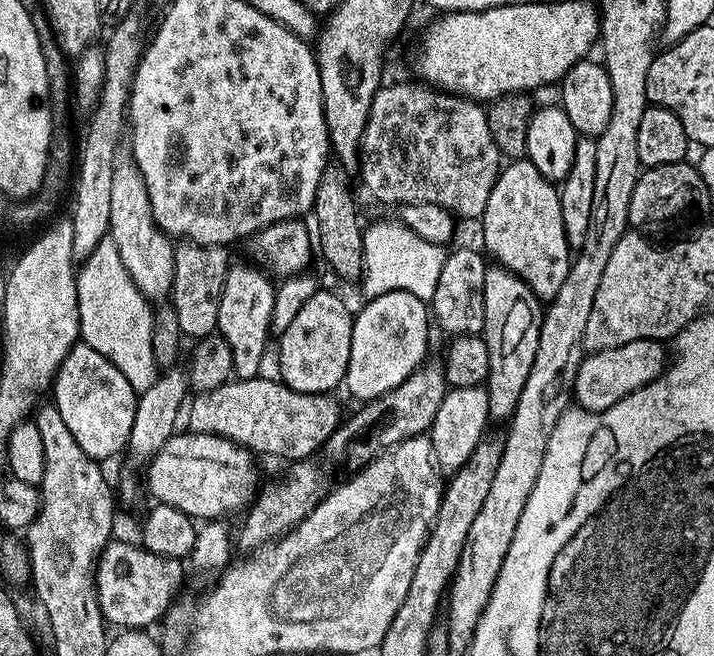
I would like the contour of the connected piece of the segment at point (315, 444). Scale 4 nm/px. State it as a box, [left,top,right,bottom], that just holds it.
[186,379,342,462]

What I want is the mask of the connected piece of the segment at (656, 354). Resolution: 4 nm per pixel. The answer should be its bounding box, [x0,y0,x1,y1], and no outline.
[575,340,669,414]

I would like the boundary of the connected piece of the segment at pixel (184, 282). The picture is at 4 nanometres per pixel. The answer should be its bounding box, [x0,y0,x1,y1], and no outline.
[171,242,229,342]

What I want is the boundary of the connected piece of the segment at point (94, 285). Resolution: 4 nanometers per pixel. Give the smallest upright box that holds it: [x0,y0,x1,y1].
[76,235,158,394]

